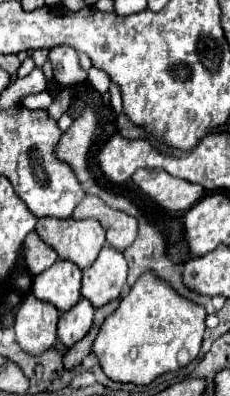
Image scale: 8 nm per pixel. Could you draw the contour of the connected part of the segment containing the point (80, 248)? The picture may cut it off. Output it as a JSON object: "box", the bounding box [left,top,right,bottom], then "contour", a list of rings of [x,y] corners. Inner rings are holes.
{"box":[36,219,106,269],"contour":[[[38,219],[36,233],[60,259],[72,261],[80,269],[88,269],[106,243],[106,233],[94,219]]]}

